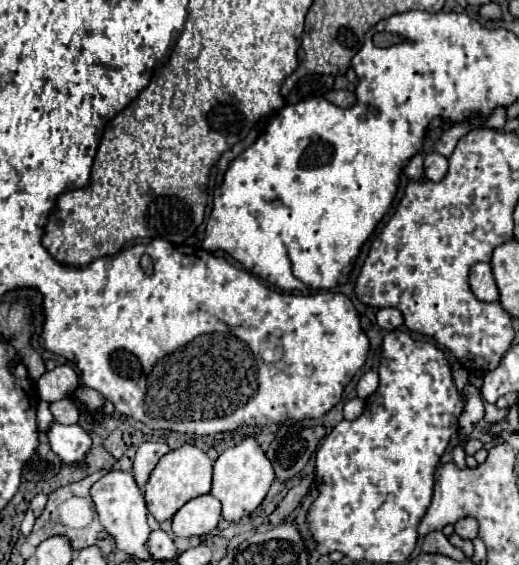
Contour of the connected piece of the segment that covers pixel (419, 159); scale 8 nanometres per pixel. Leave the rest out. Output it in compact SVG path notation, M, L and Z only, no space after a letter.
M415 155L409 165L405 167L405 175L413 181L421 181L425 179L425 173L423 173L423 155Z

